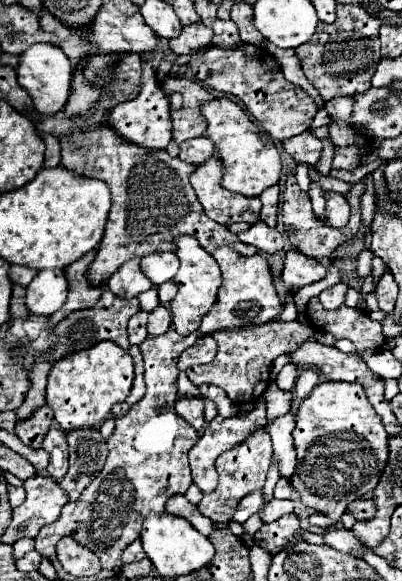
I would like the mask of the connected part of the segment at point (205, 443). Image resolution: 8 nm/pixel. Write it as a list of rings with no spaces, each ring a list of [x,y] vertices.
[[[264,397],[256,401],[256,407],[254,407],[248,415],[230,418],[223,418],[218,415],[210,422],[204,431],[204,435],[200,437],[200,441],[198,441],[198,443],[190,449],[190,453],[188,453],[190,469],[192,469],[192,479],[194,479],[194,483],[202,489],[202,493],[210,493],[210,491],[216,487],[216,469],[214,469],[216,457],[218,457],[222,451],[226,451],[226,449],[230,449],[230,447],[242,443],[246,437],[250,437],[250,433],[262,429],[266,423],[268,423],[268,419],[266,419],[266,399],[264,399]]]

